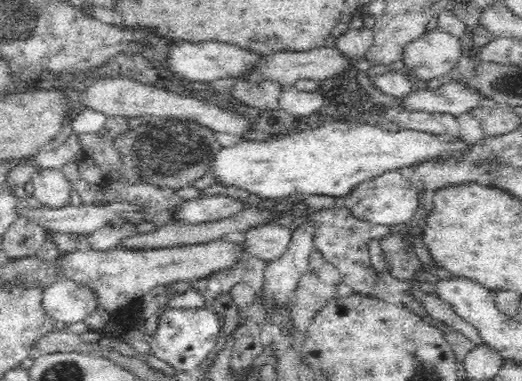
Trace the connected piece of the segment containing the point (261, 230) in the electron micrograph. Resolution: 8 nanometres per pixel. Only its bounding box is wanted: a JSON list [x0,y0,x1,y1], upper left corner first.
[244,223,293,261]

